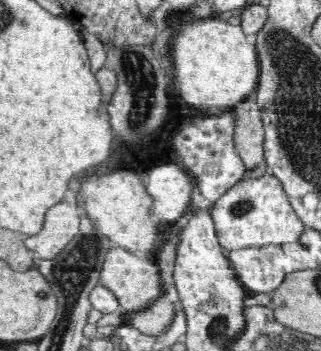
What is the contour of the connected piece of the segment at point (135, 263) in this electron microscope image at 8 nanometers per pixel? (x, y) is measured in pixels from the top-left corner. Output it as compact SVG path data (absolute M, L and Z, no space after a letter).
M112 247L106 253L106 261L102 263L100 271L100 285L106 287L116 296L121 312L137 312L143 310L161 293L161 280L157 263L135 255L122 247Z

